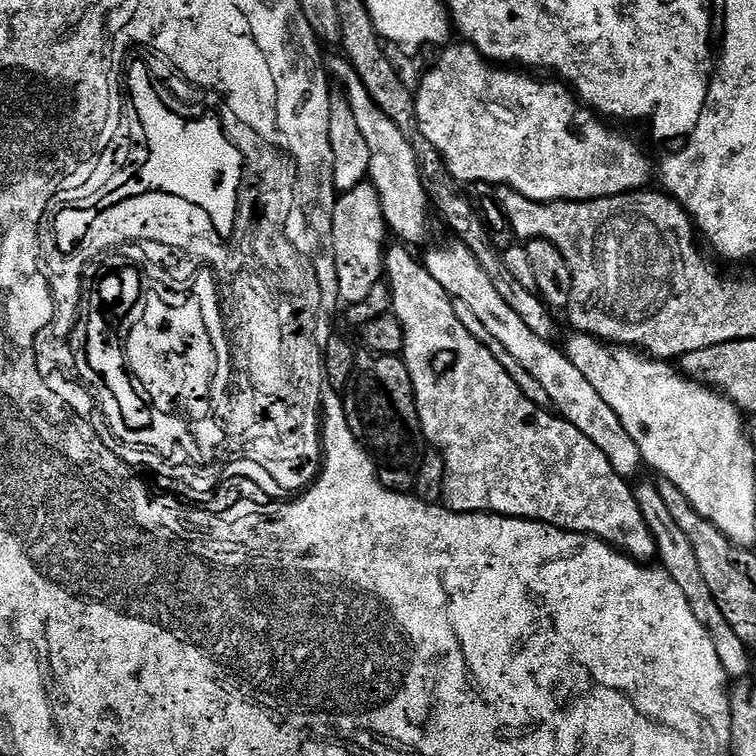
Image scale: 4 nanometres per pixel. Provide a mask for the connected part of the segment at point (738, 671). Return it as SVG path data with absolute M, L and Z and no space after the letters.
M649 482L649 484L640 485L637 483L633 492L635 494L635 501L638 502L639 510L642 512L643 521L646 522L651 536L655 538L659 565L681 587L682 594L685 594L687 602L690 603L690 610L693 611L694 618L701 623L702 628L710 636L714 650L718 655L718 660L722 663L722 668L727 673L729 679L745 679L747 677L745 675L750 670L749 647L738 638L736 632L732 630L732 626L728 624L724 614L718 608L712 592L710 592L707 583L702 578L702 573L691 544L686 539L686 535L674 523L672 515L669 513L663 499L660 498L655 483Z

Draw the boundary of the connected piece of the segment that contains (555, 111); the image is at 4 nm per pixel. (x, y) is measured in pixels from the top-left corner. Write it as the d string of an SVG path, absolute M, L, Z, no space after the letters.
M470 42L453 43L445 47L444 52L436 60L436 69L428 72L420 80L420 89L415 89L416 97L416 121L426 134L426 142L430 142L442 154L450 174L461 185L467 184L505 184L505 189L522 194L531 200L537 200L543 204L551 204L554 200L597 200L607 196L623 196L626 192L635 192L643 189L648 179L653 179L654 164L640 153L640 148L632 140L627 140L620 132L607 128L605 121L597 113L593 112L587 104L581 102L576 93L572 91L567 83L556 78L544 78L548 80L535 80L535 75L524 70L513 70L508 66L497 66L495 63L485 60L474 45Z

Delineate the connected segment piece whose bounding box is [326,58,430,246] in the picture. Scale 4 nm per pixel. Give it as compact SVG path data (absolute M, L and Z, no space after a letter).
M329 59L326 67L335 79L337 76L338 79L344 80L344 86L348 90L346 99L350 110L354 110L354 122L358 122L358 130L362 130L362 138L366 138L366 146L370 146L368 180L375 186L376 193L380 195L384 221L388 224L391 235L396 236L397 241L408 246L420 244L428 232L430 205L414 150L410 142L406 142L402 130L398 130L398 126L394 126L394 122L390 122L390 118L386 118L382 110L378 110L374 98L370 98L366 86L362 86L352 65L347 59L339 59Z

